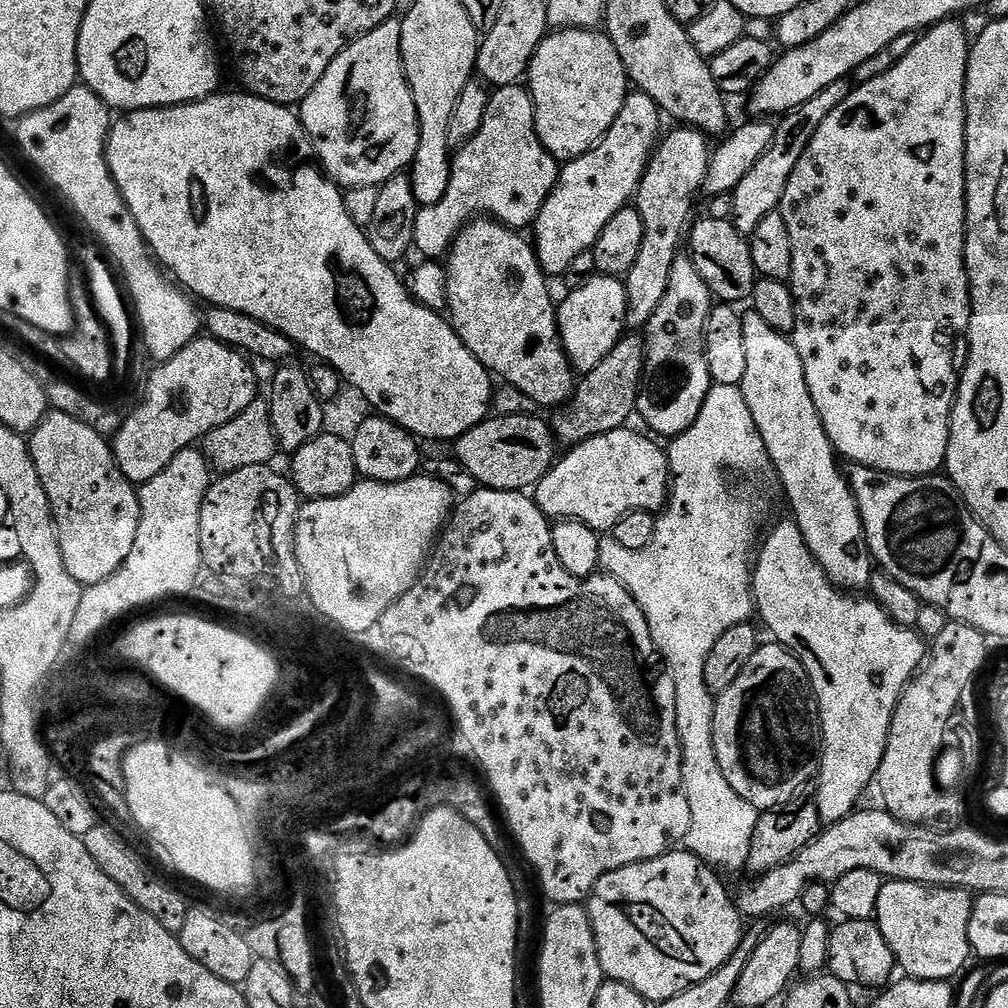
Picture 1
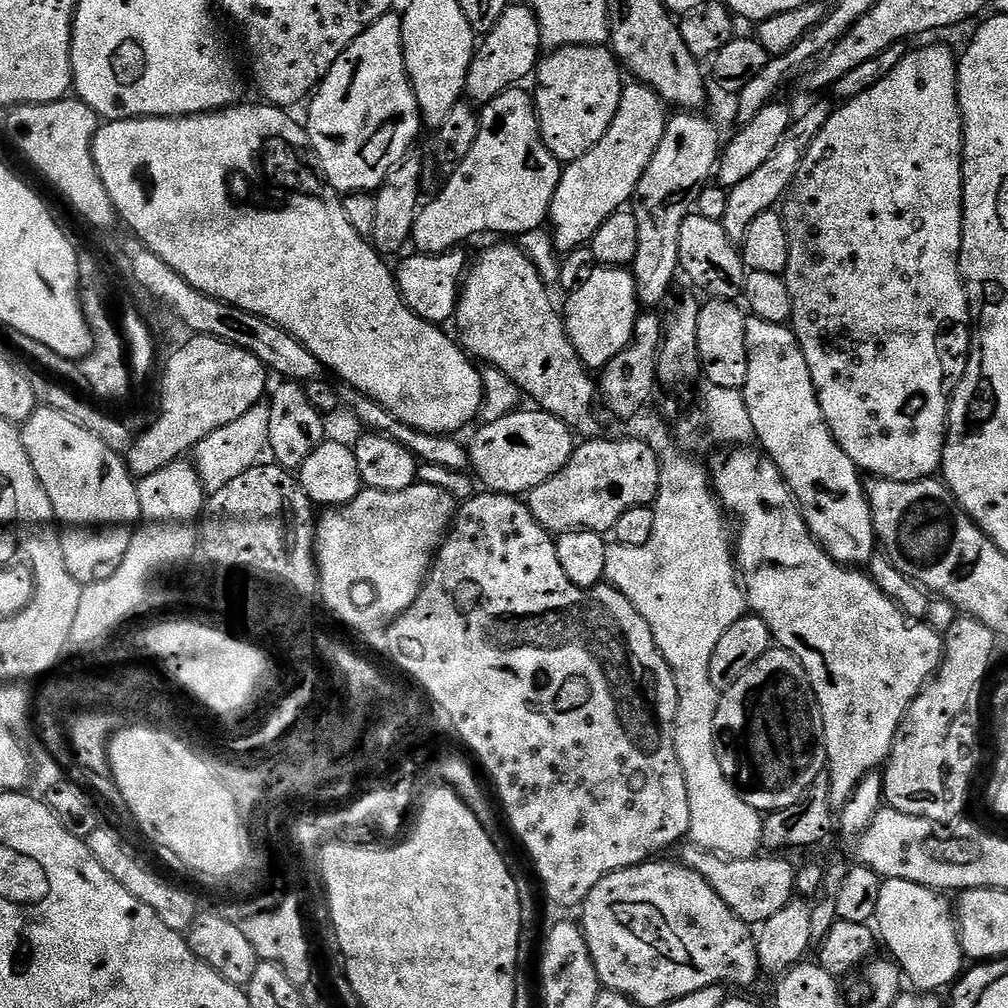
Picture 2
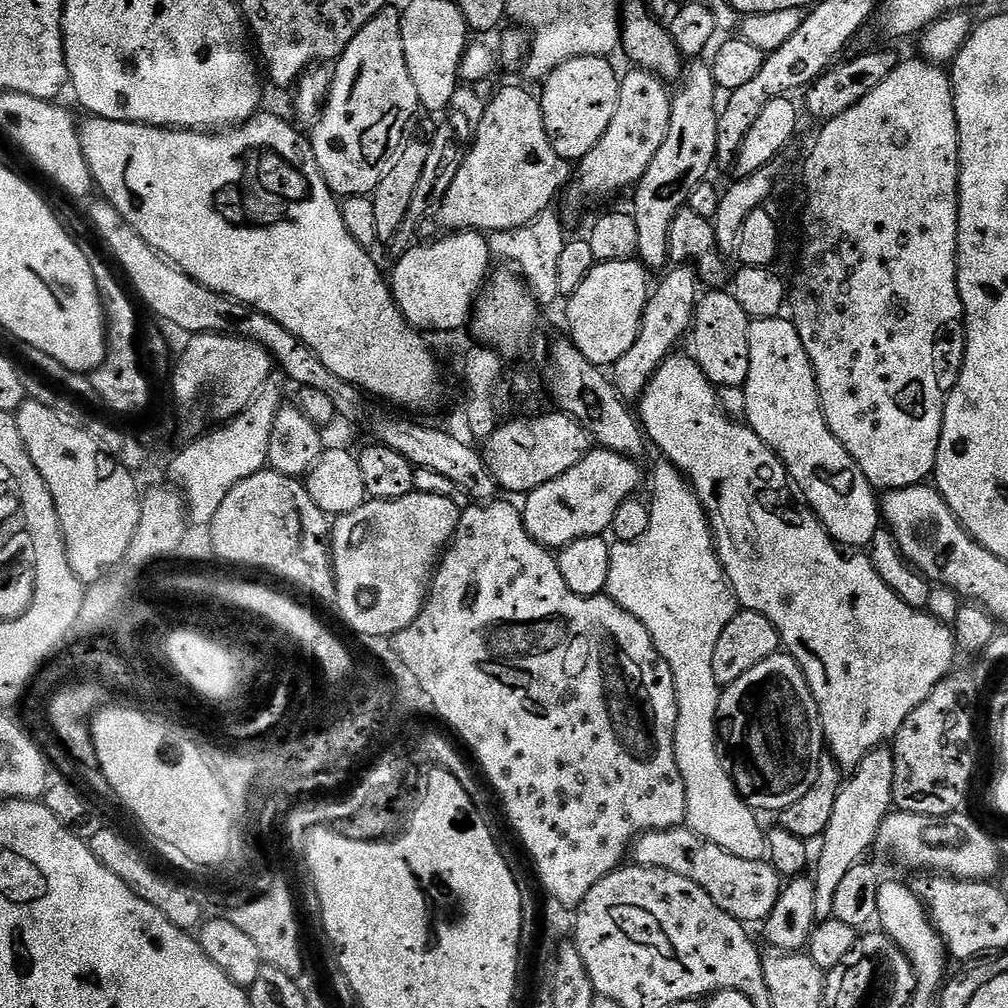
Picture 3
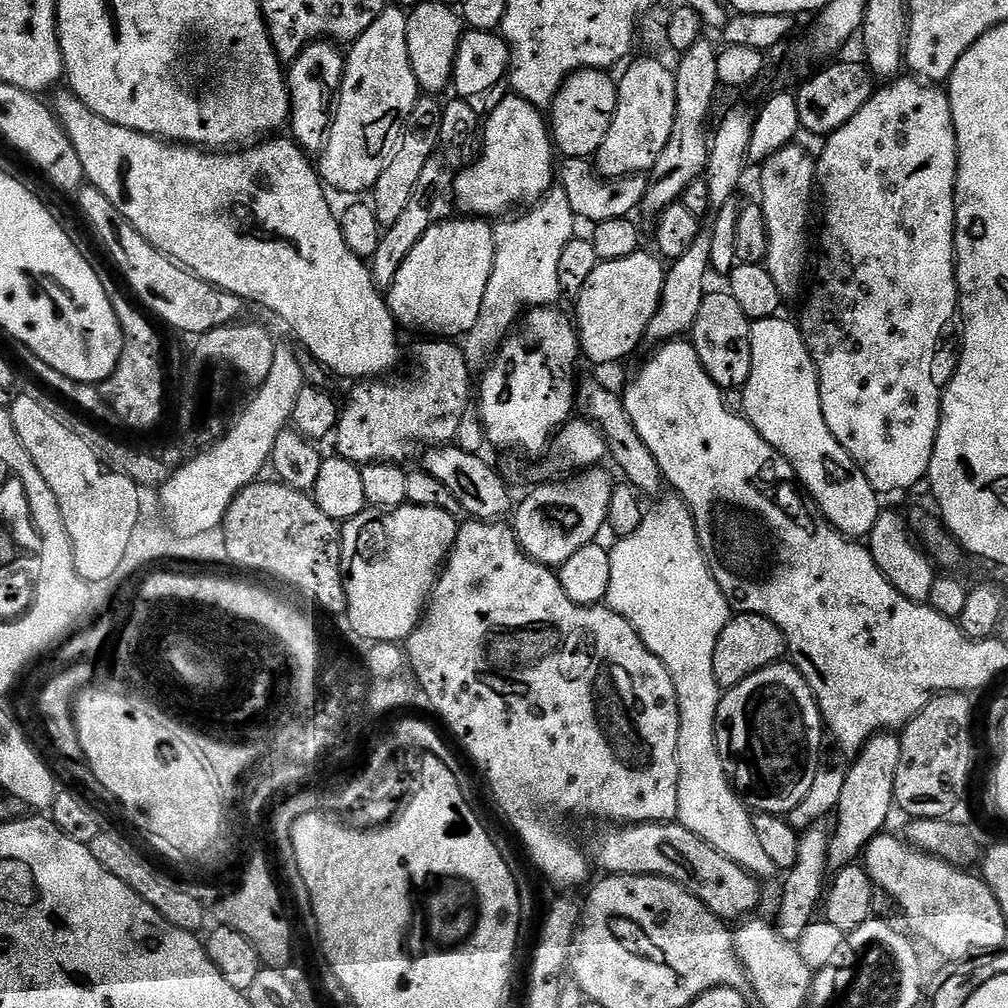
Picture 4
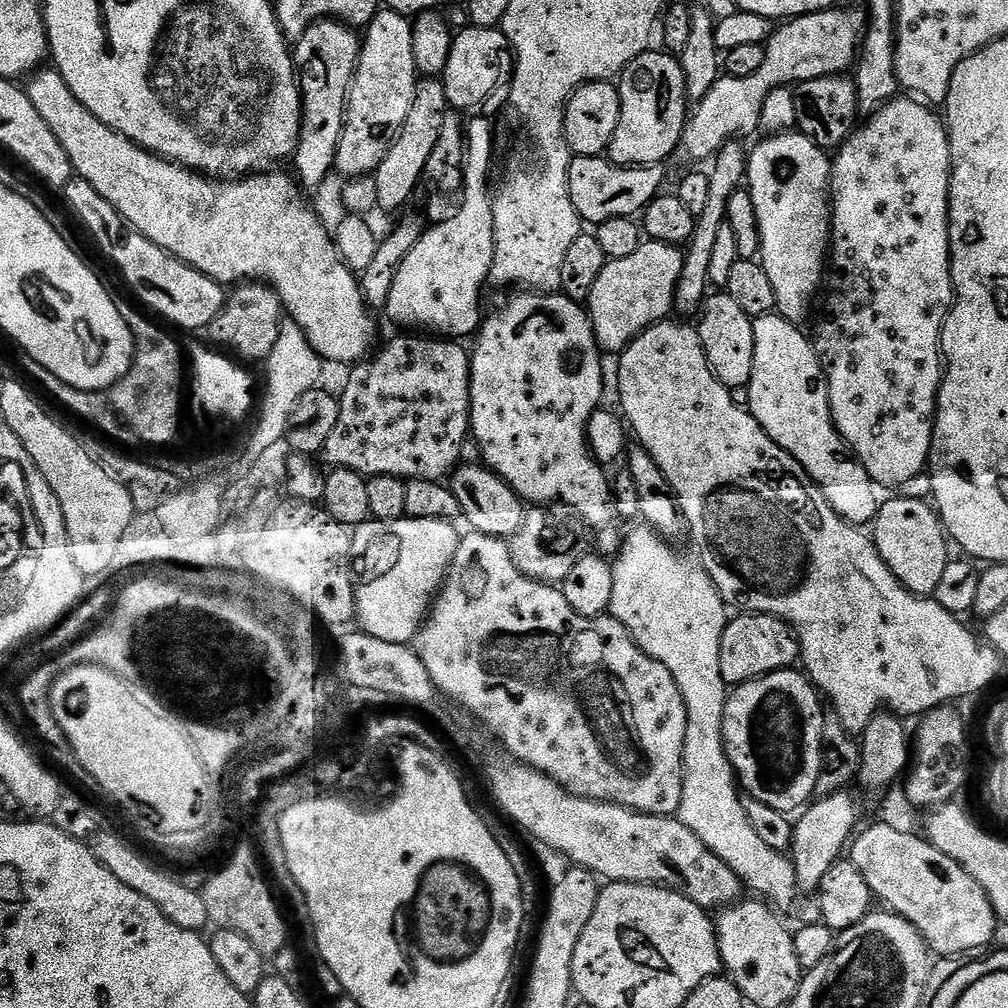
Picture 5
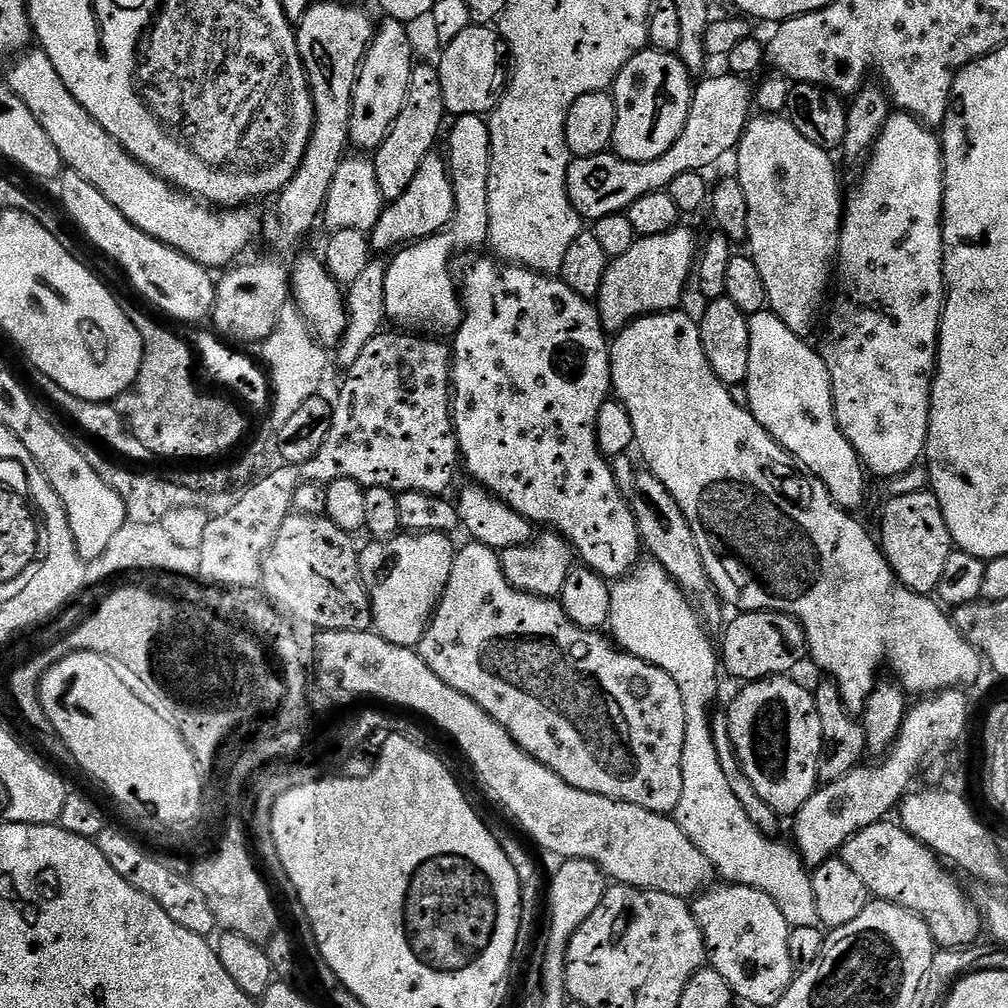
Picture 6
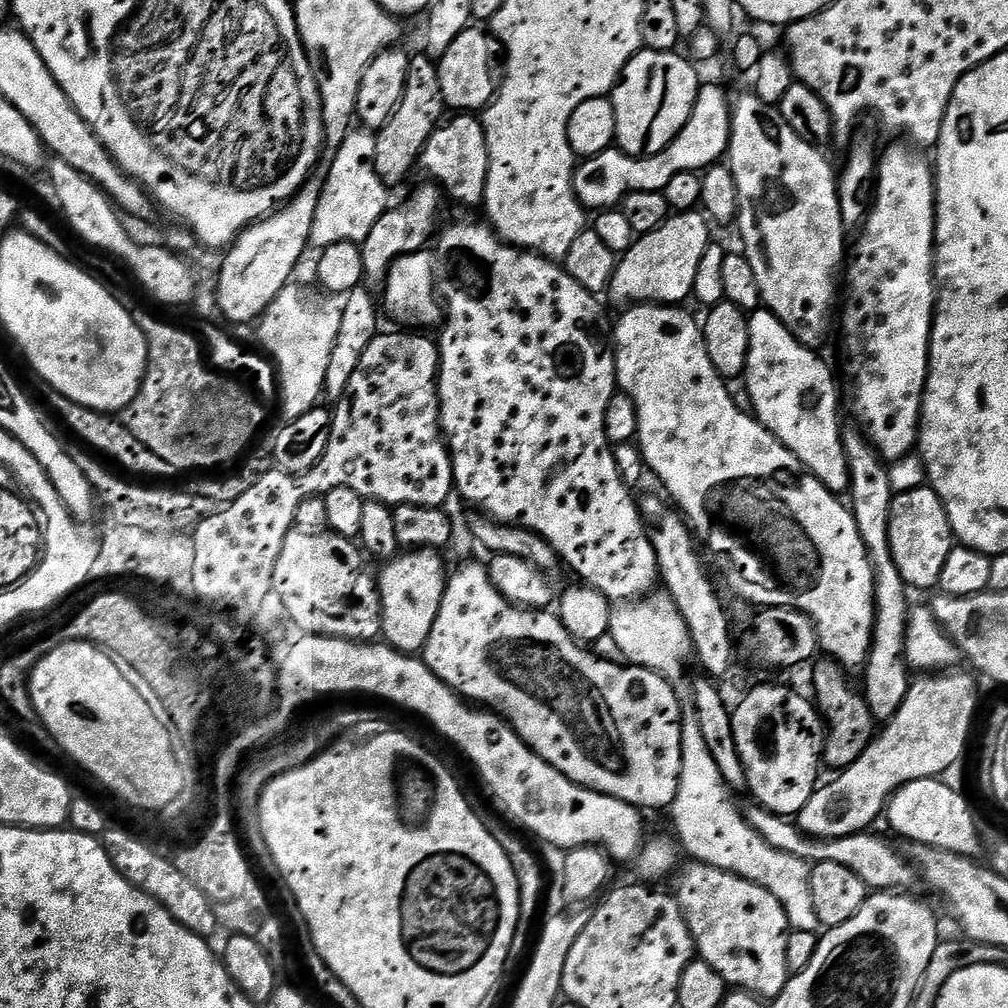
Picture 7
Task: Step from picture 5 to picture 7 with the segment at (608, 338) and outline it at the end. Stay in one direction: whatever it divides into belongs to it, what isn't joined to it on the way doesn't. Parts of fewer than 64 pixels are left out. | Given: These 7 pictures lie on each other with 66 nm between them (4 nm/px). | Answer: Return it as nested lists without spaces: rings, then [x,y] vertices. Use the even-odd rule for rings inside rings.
[[[693,210],[669,215],[659,228],[643,233],[637,239],[636,245],[619,257],[607,295],[612,296],[614,303],[624,304],[620,306],[683,305],[683,300],[692,296],[694,278],[698,278],[698,262],[702,262],[702,254],[706,254],[710,243],[708,228],[710,229],[710,224],[703,211]]]

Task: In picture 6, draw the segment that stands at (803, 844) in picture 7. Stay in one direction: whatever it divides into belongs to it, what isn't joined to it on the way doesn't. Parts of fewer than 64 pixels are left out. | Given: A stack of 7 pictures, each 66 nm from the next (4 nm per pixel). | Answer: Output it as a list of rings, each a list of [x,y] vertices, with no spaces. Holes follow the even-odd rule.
[[[888,823],[871,824],[858,834],[851,836],[840,849],[839,859],[844,860],[846,866],[850,866],[850,870],[854,870],[854,874],[858,874],[858,878],[862,878],[862,882],[875,899],[897,904],[921,916],[926,922],[933,940],[941,949],[965,949],[975,945],[977,943],[976,935],[982,932],[981,909],[977,905],[976,908],[972,905],[972,900],[964,893],[963,886],[947,872],[949,869],[942,863],[941,857],[931,852],[921,840],[911,836],[899,823]]]

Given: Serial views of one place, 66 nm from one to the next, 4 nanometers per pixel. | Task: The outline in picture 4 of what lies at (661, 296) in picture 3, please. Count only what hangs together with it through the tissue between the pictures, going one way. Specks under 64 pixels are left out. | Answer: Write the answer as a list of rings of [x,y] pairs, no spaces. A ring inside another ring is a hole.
[[[702,230],[694,238],[690,250],[682,254],[682,258],[671,261],[667,265],[664,274],[664,285],[662,286],[662,298],[654,318],[650,318],[647,339],[655,342],[667,342],[677,338],[684,338],[689,335],[694,326],[694,318],[698,318],[698,309],[706,295],[704,279],[710,276],[712,263],[710,262],[710,242],[712,241],[711,231]]]

